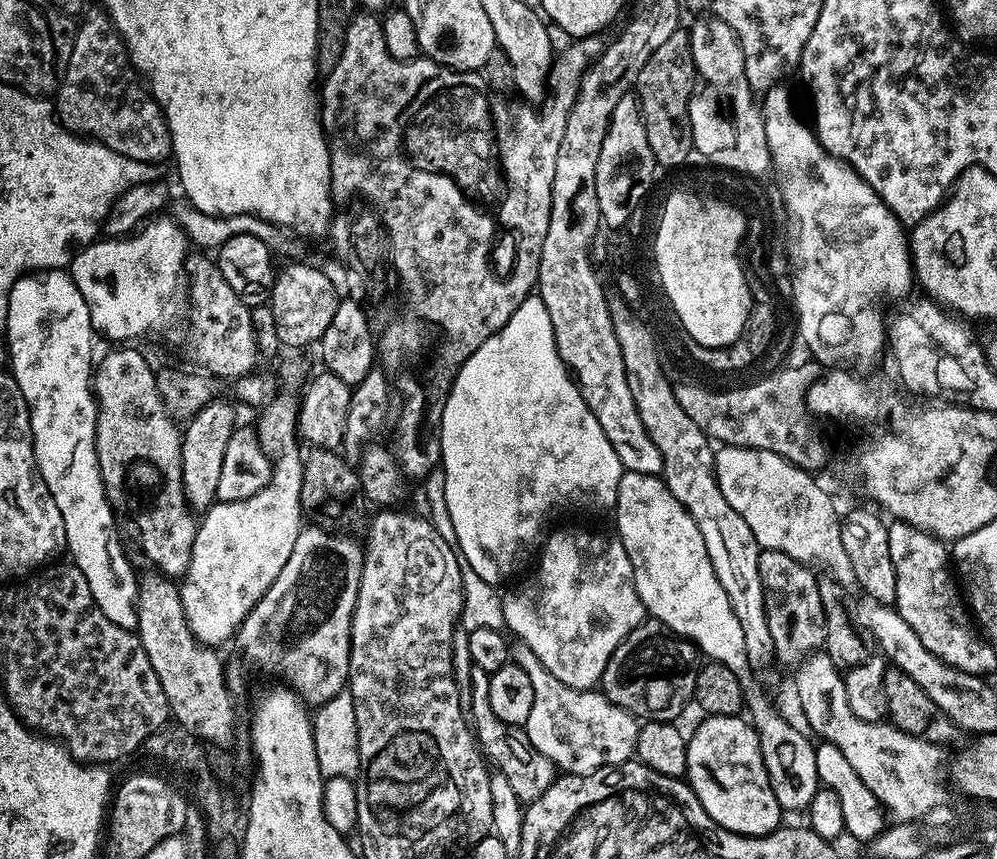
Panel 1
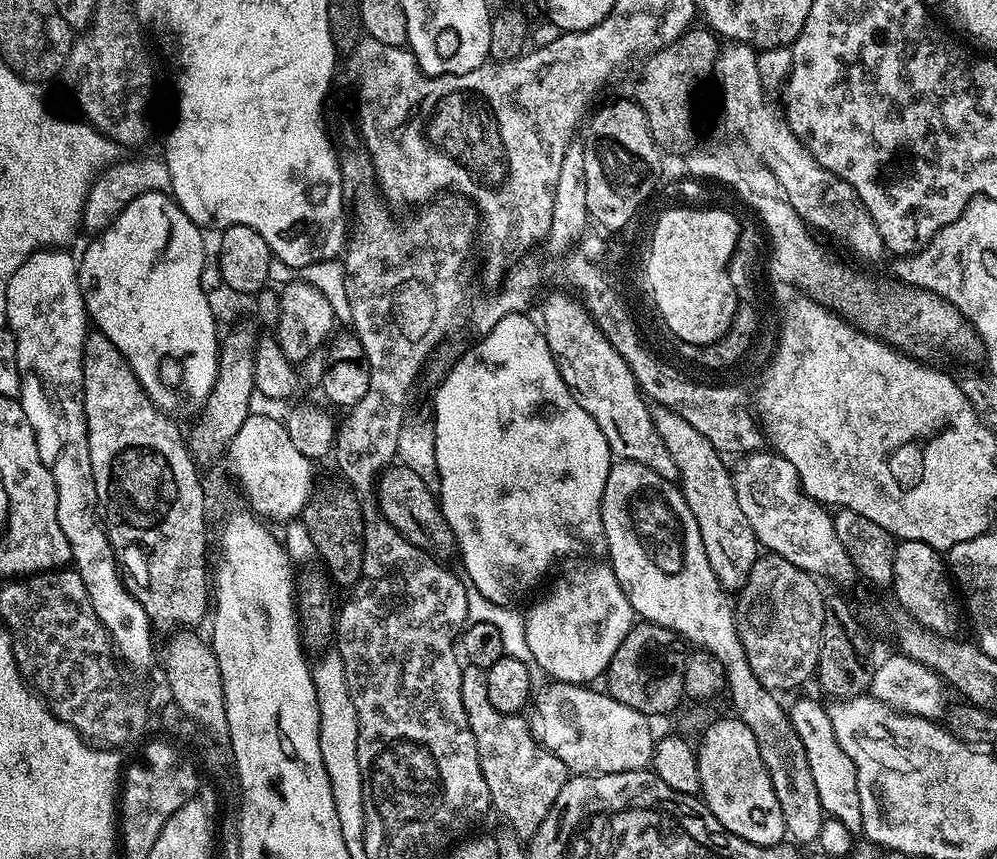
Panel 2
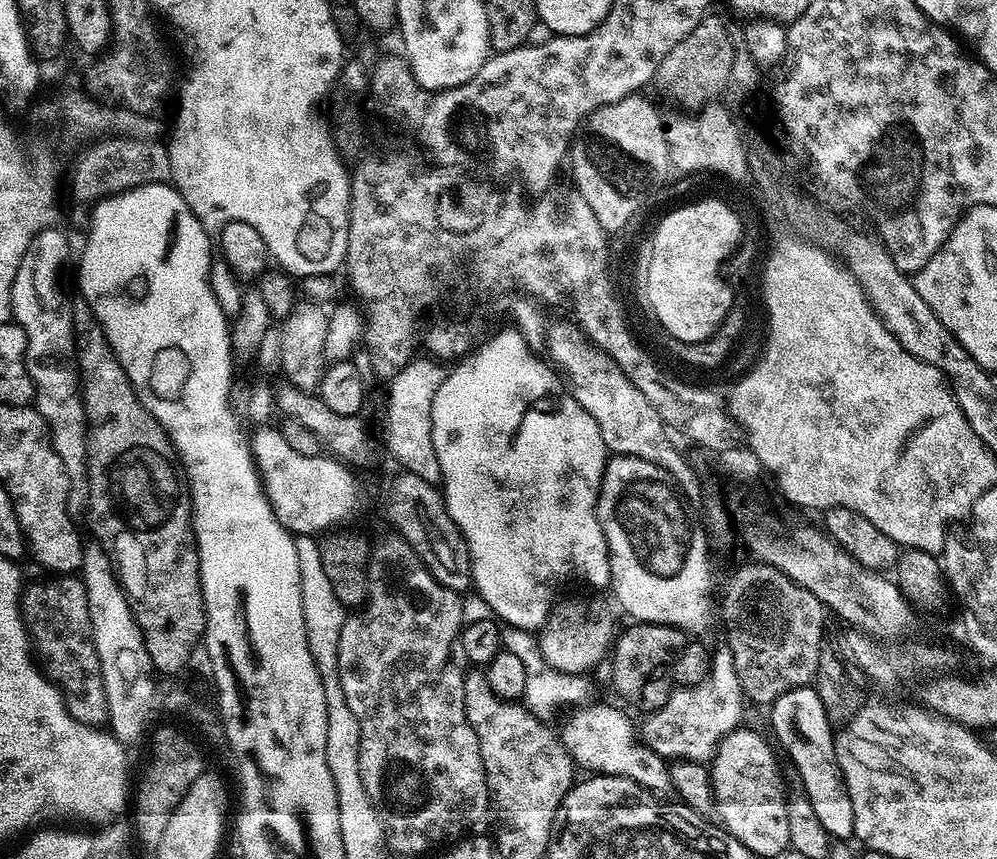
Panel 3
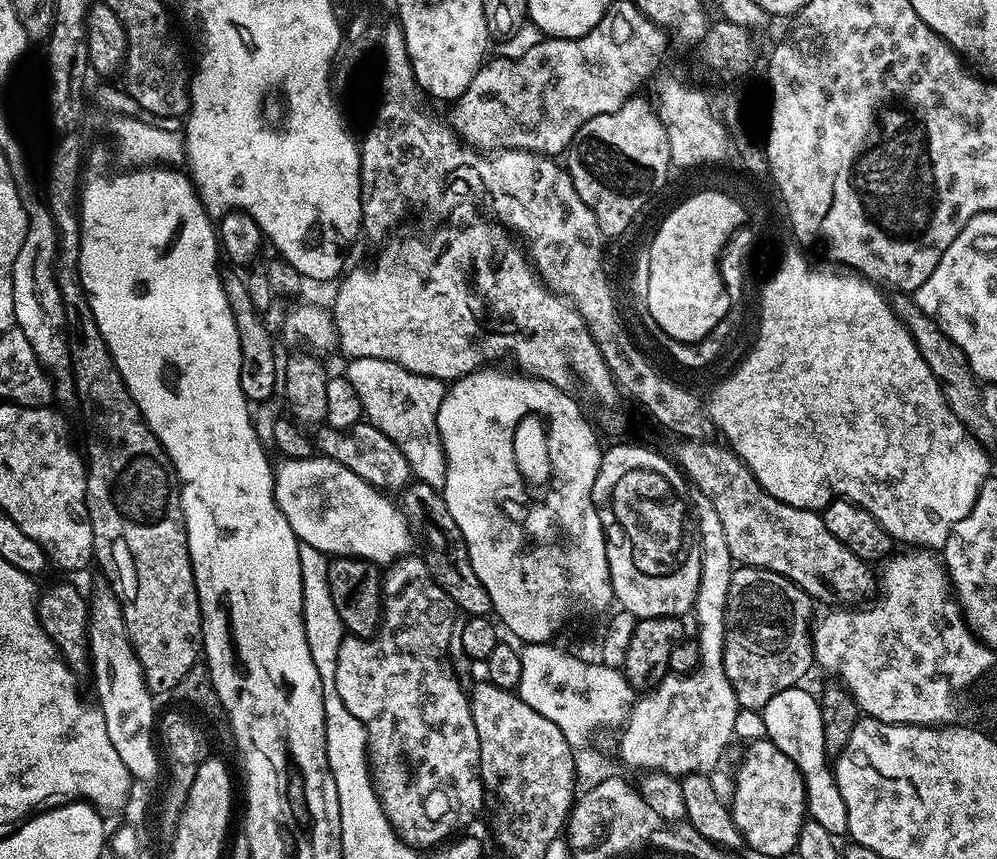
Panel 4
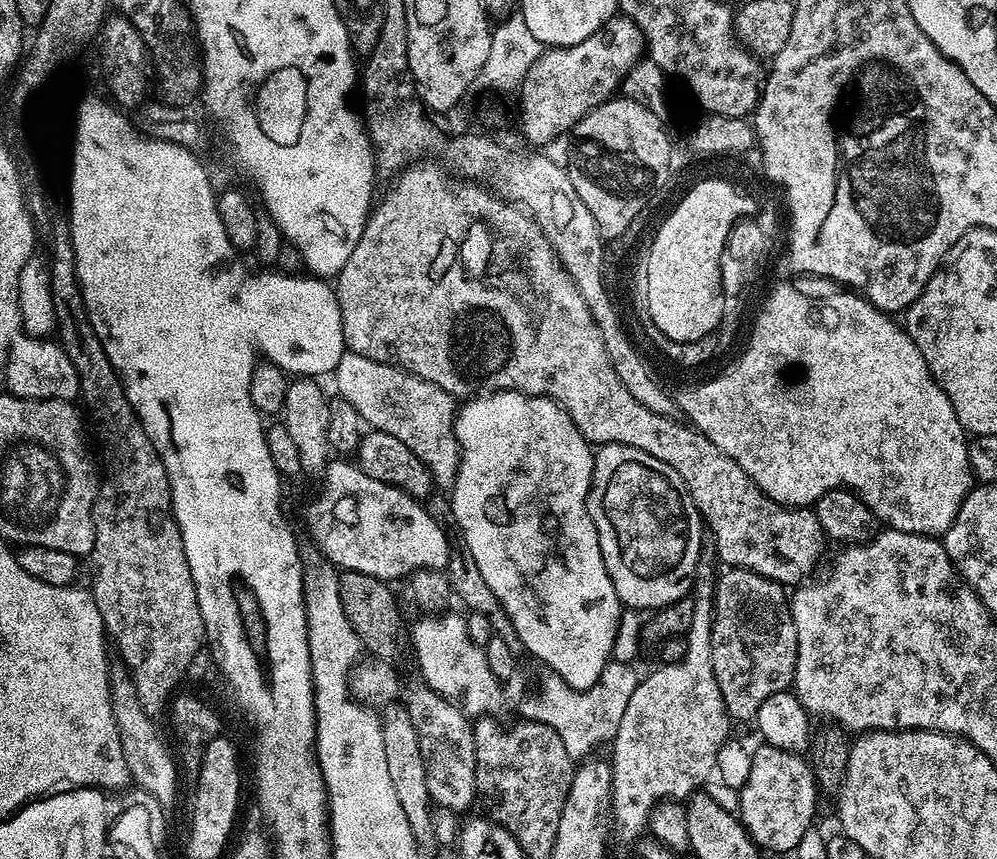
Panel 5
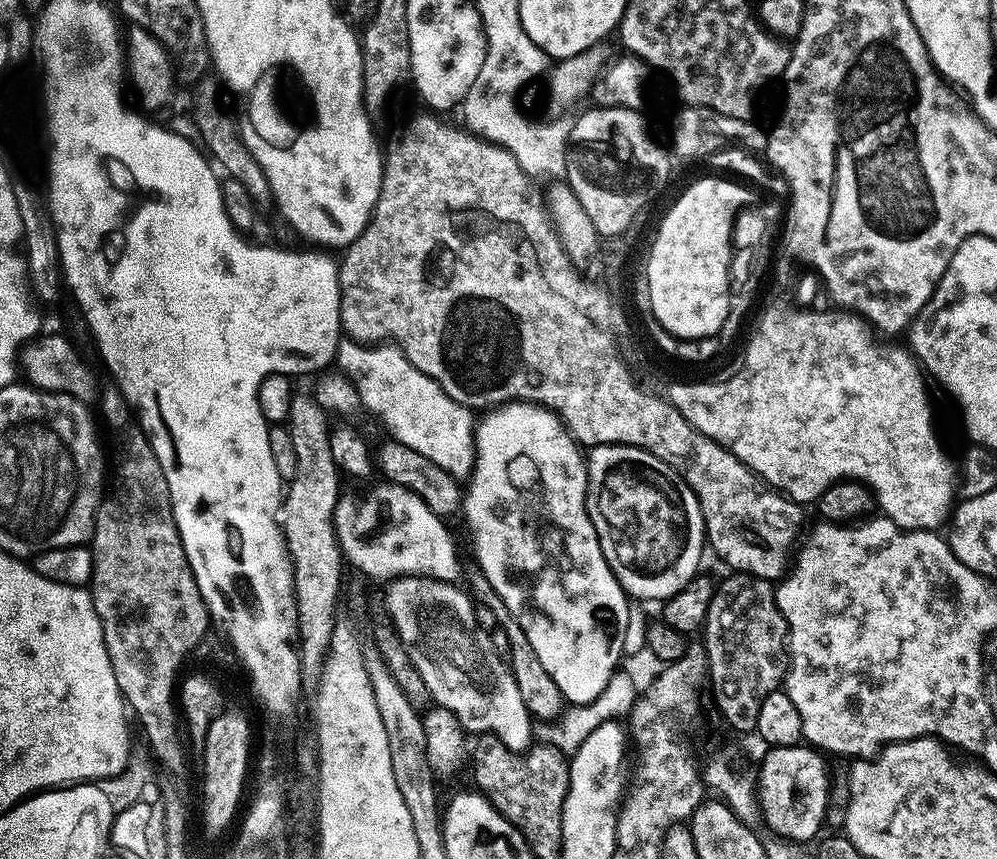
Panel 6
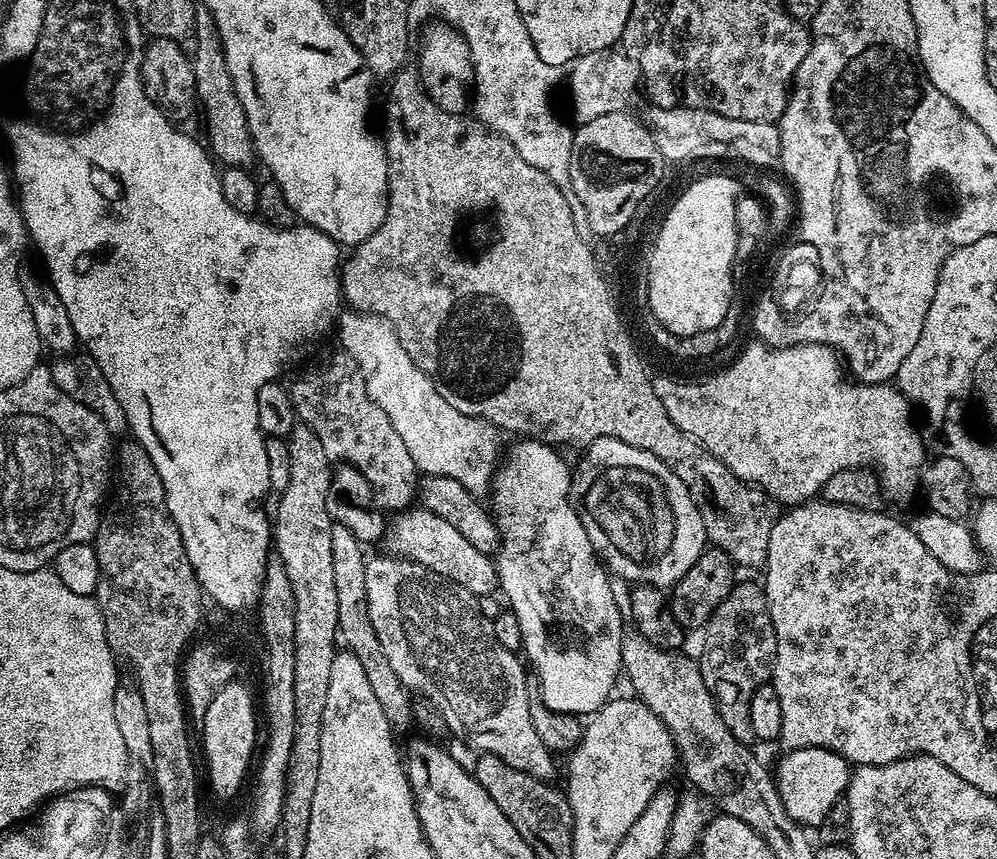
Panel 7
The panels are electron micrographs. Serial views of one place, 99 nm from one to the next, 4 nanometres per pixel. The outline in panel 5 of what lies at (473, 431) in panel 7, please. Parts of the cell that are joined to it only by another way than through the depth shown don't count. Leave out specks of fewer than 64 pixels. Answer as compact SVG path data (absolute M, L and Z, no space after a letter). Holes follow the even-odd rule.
M345 351L334 373L339 399L349 400L369 429L394 434L430 470L441 489L451 489L460 465L456 441L456 413L453 397L446 390L426 382L392 362L371 360L362 354Z

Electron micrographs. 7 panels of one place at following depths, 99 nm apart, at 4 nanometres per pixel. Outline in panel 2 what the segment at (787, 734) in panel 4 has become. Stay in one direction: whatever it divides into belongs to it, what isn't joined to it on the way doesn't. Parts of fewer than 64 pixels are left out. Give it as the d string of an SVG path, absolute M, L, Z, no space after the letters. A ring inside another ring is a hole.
M800 700L790 708L790 719L802 746L806 749L806 762L810 762L810 774L814 774L814 786L818 790L820 804L831 819L842 822L853 834L863 833L862 802L858 798L858 778L850 754L838 746L834 738L834 726L830 726L828 709L816 700Z

